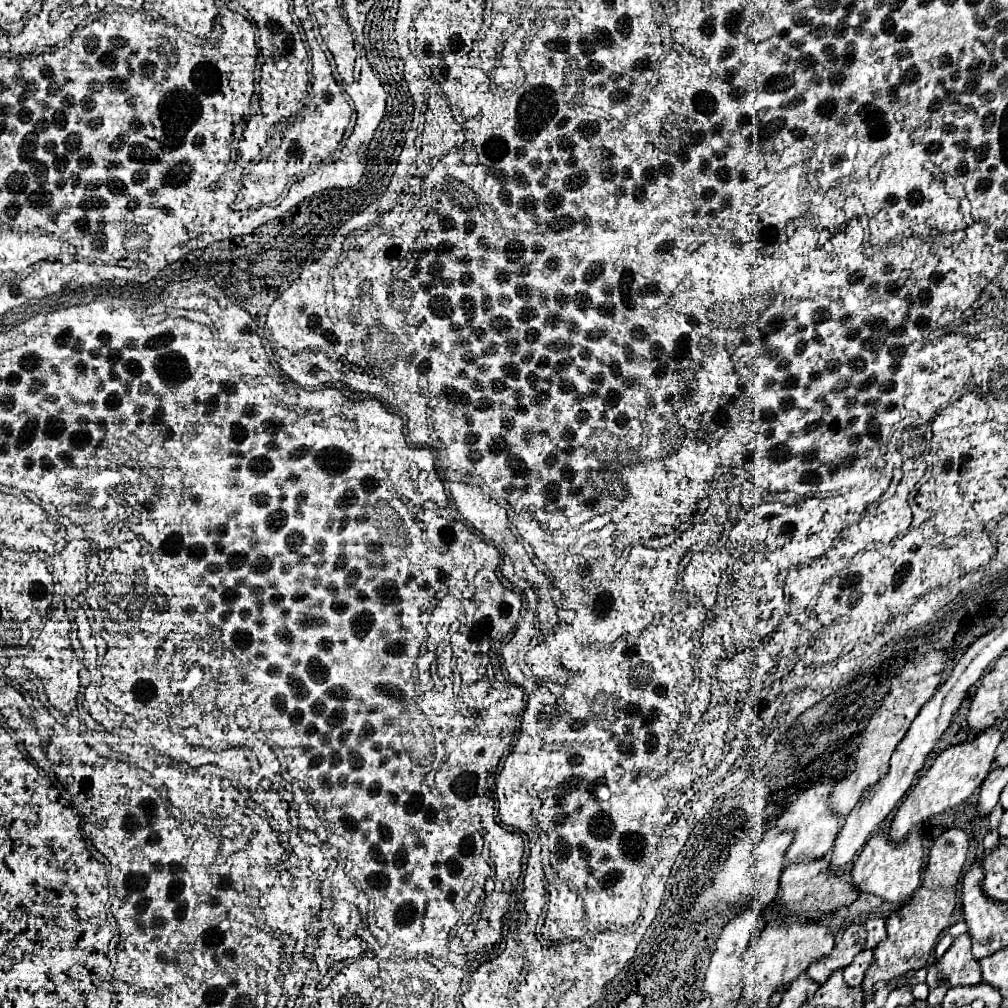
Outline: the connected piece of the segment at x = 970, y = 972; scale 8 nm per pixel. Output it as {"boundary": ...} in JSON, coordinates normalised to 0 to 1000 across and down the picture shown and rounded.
{"boundary":[[[962,926],[946,930],[942,941],[931,953],[931,959],[942,979],[948,977],[970,977],[974,973],[972,957],[964,947]]]}

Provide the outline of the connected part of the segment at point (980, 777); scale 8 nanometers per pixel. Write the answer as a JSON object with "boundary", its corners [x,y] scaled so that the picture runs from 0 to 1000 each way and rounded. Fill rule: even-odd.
{"boundary":[[[990,719],[980,721],[978,725],[974,725],[972,729],[968,729],[964,735],[956,735],[950,739],[940,741],[938,745],[935,745],[925,761],[919,765],[917,771],[911,773],[911,777],[901,785],[899,793],[895,795],[893,803],[889,805],[889,811],[885,814],[885,824],[883,824],[883,832],[885,834],[895,834],[903,822],[911,816],[915,816],[917,813],[935,807],[937,803],[942,803],[946,799],[956,797],[978,773],[978,769],[982,767],[982,761],[986,757],[986,747],[988,741],[994,735],[994,727]]]}

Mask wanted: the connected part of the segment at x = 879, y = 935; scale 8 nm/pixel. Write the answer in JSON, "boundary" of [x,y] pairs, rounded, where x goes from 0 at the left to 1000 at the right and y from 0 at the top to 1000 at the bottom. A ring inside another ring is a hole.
{"boundary":[[[863,910],[859,916],[861,922],[861,932],[859,932],[859,941],[869,941],[873,934],[879,932],[879,920],[877,920],[877,912],[873,910]]]}

